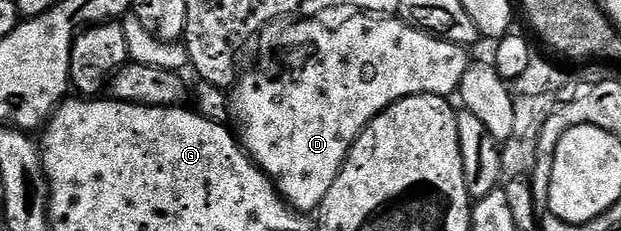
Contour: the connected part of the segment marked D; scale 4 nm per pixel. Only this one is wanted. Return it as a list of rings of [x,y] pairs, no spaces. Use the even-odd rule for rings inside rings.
[[[351,16],[355,17],[333,27],[333,35],[319,45],[317,59],[309,65],[295,59],[291,51],[293,33],[286,27],[280,28],[271,41],[275,61],[261,62],[260,74],[247,73],[244,77],[242,74],[229,97],[234,120],[239,120],[237,136],[251,160],[275,184],[280,197],[292,209],[308,215],[314,214],[325,195],[329,195],[329,187],[333,187],[333,179],[337,179],[353,143],[374,117],[393,103],[413,95],[450,98],[458,90],[469,64],[464,46],[440,41],[422,29],[414,29],[398,16]]]

